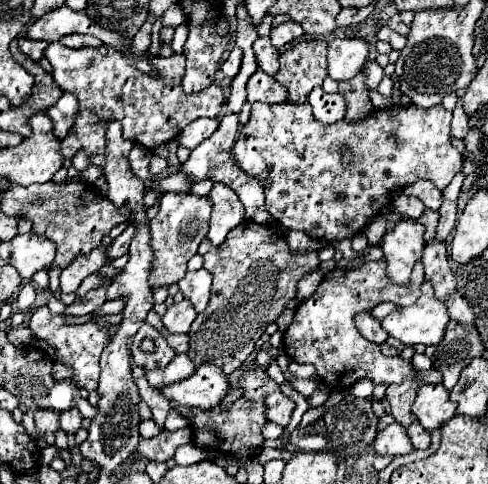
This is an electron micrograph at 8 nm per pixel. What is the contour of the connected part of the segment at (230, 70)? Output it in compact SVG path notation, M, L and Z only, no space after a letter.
M234 48L234 50L230 52L230 56L228 56L228 58L224 60L224 64L222 64L224 76L234 78L234 76L238 74L238 70L240 70L240 62L242 62L242 50L240 50L240 48Z

